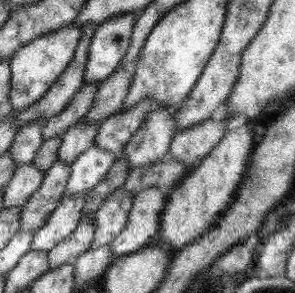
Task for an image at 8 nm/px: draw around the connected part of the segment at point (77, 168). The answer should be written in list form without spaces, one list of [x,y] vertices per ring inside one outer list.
[[[93,144],[80,153],[72,163],[65,195],[88,193],[107,175],[109,168],[116,163],[117,155],[99,144]]]

